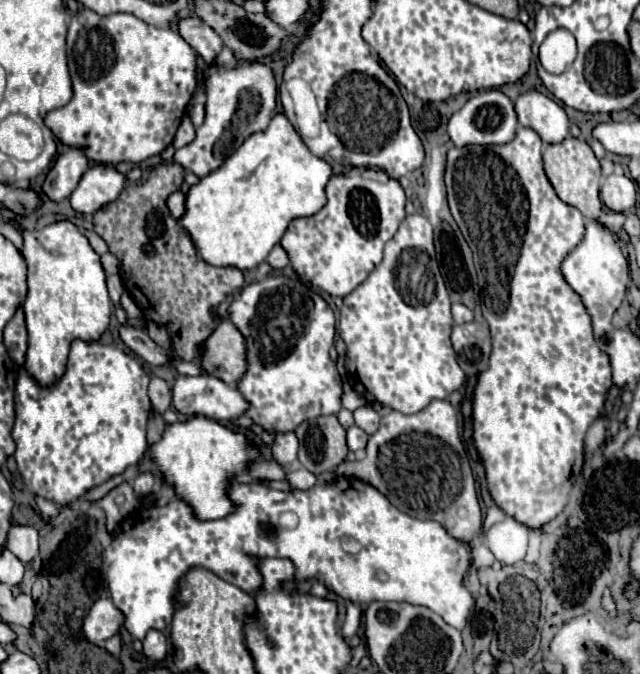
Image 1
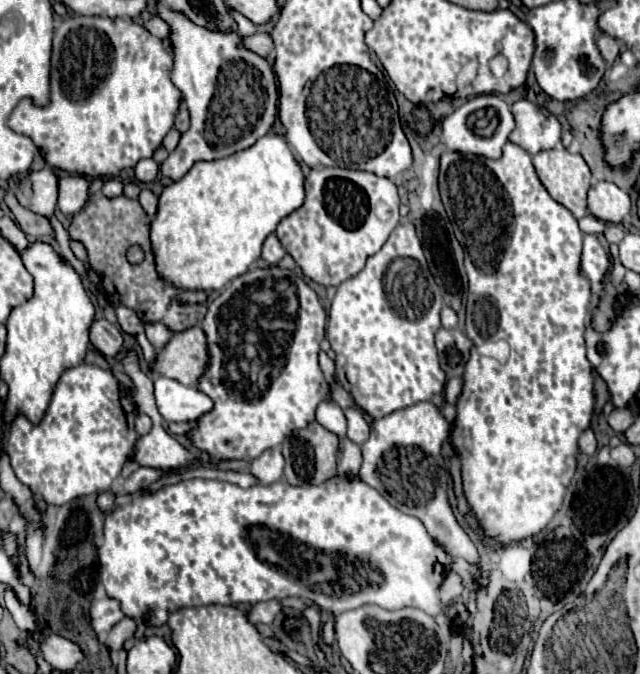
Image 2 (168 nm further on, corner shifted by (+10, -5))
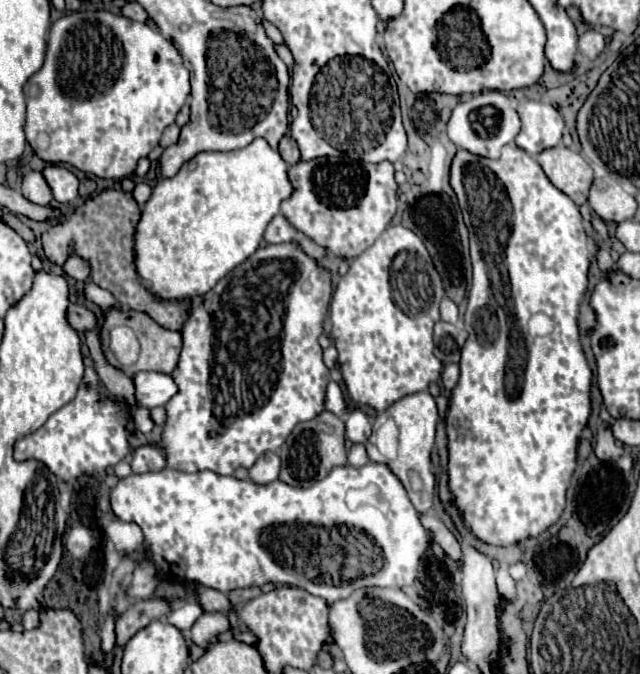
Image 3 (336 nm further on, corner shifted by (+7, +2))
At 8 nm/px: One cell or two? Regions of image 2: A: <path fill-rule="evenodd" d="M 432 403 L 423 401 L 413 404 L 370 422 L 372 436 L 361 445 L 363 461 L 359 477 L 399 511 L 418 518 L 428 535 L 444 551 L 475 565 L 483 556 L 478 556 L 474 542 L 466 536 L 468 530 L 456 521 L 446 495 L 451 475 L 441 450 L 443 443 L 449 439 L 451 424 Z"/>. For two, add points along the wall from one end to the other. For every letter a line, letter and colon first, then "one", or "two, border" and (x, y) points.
A: one

